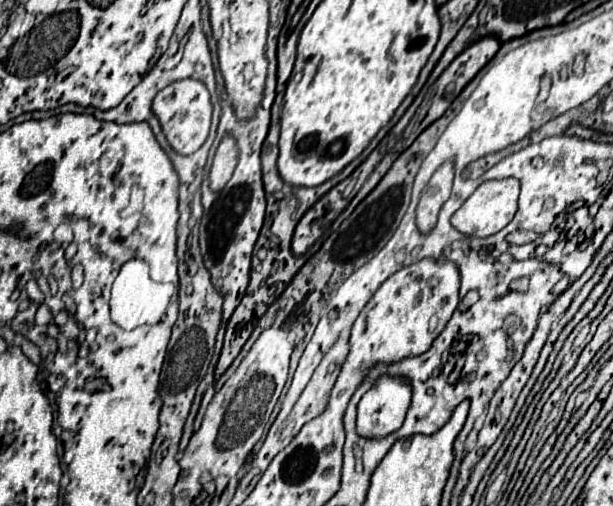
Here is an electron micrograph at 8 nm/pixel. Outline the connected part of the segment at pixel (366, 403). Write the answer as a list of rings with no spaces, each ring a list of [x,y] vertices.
[[[382,375],[358,403],[358,435],[374,439],[396,431],[406,417],[410,397],[412,389],[406,377]]]

